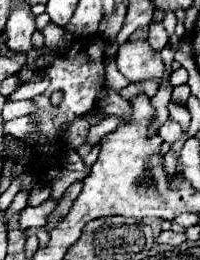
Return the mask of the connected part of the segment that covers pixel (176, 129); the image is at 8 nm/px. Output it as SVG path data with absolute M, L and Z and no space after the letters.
M167 120L167 122L159 128L159 136L163 138L163 142L169 142L169 144L173 144L181 134L183 134L181 126L179 126L177 122L173 122L173 120Z

